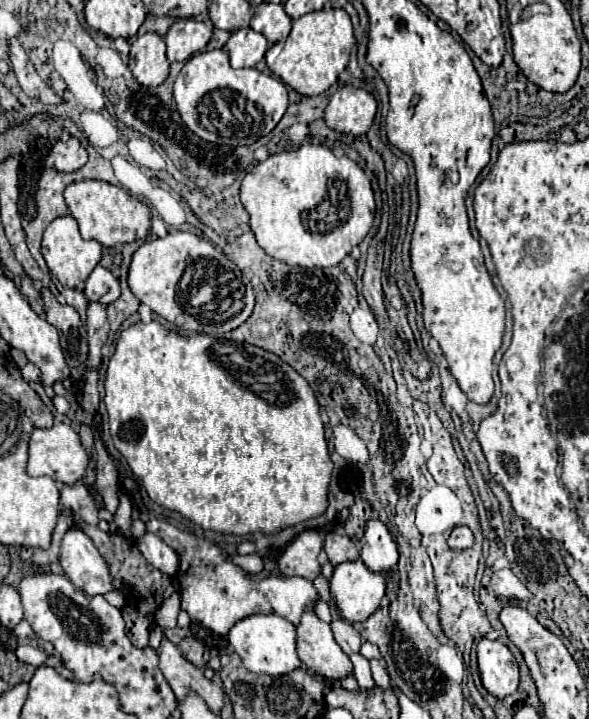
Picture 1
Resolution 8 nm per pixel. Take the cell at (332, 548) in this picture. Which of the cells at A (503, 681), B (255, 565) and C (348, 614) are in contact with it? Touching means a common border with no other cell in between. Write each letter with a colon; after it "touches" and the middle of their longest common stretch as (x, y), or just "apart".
A: apart
B: apart
C: touches (347, 560)

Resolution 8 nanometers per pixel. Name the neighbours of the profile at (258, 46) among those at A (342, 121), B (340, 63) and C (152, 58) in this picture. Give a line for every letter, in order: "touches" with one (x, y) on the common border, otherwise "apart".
A: apart
B: touches (265, 53)
C: apart

